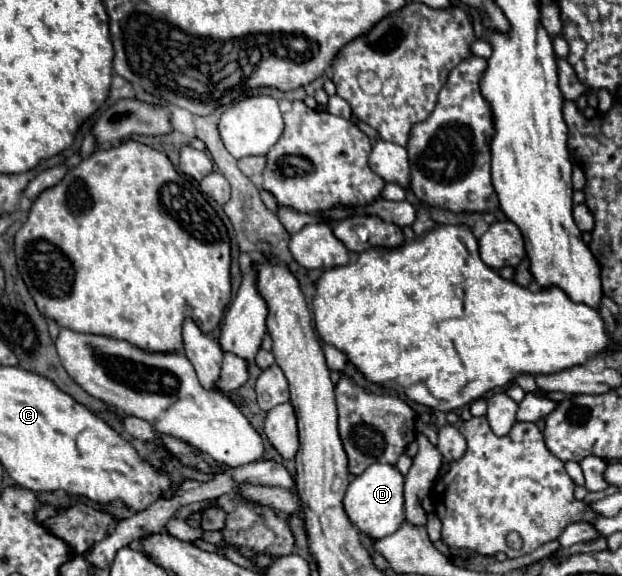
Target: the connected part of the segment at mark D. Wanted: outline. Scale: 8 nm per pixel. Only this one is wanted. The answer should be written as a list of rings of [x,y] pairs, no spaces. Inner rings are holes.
[[[371,464],[363,474],[353,478],[343,498],[343,506],[349,520],[363,534],[377,534],[377,538],[393,534],[393,530],[397,530],[397,526],[401,526],[401,522],[405,520],[403,474],[393,464]]]

